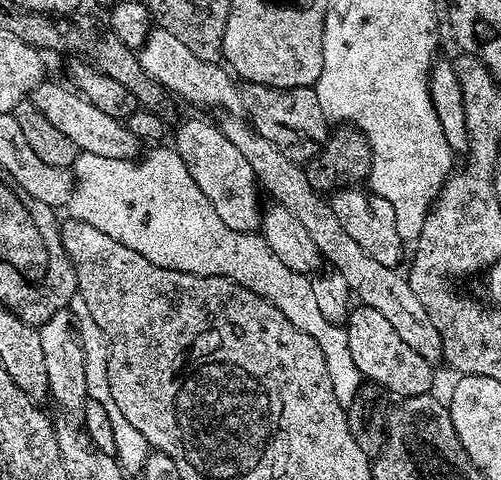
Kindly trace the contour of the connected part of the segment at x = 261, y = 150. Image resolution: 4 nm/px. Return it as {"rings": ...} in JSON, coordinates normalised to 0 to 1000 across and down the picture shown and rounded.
{"rings":[[[447,238],[435,250],[437,271],[451,279],[451,288],[459,288],[459,296],[467,296],[467,304],[475,304],[475,315],[491,327],[491,338],[499,338],[499,354],[507,354],[513,385],[529,402],[535,398],[549,423],[571,429],[571,438],[579,438],[595,463],[603,463],[611,488],[619,488],[619,504],[635,513],[641,535],[653,548],[655,542],[663,548],[657,552],[667,565],[691,579],[691,596],[719,633],[754,646],[754,654],[764,654],[778,669],[778,679],[786,679],[788,692],[800,700],[802,713],[810,713],[810,721],[822,723],[832,738],[842,738],[854,758],[876,760],[874,754],[886,750],[886,715],[874,696],[874,683],[866,671],[858,671],[858,654],[850,654],[850,638],[842,638],[842,629],[834,629],[834,613],[818,604],[812,573],[778,554],[762,554],[762,546],[739,538],[739,529],[731,529],[731,521],[723,521],[723,513],[715,513],[715,504],[707,504],[691,479],[683,479],[683,463],[675,463],[661,423],[631,400],[627,388],[619,388],[619,371],[611,371],[605,348],[593,335],[571,329],[571,321],[563,321],[547,296],[523,288],[523,279],[509,275],[493,248],[477,240],[455,240],[463,238]]]}

